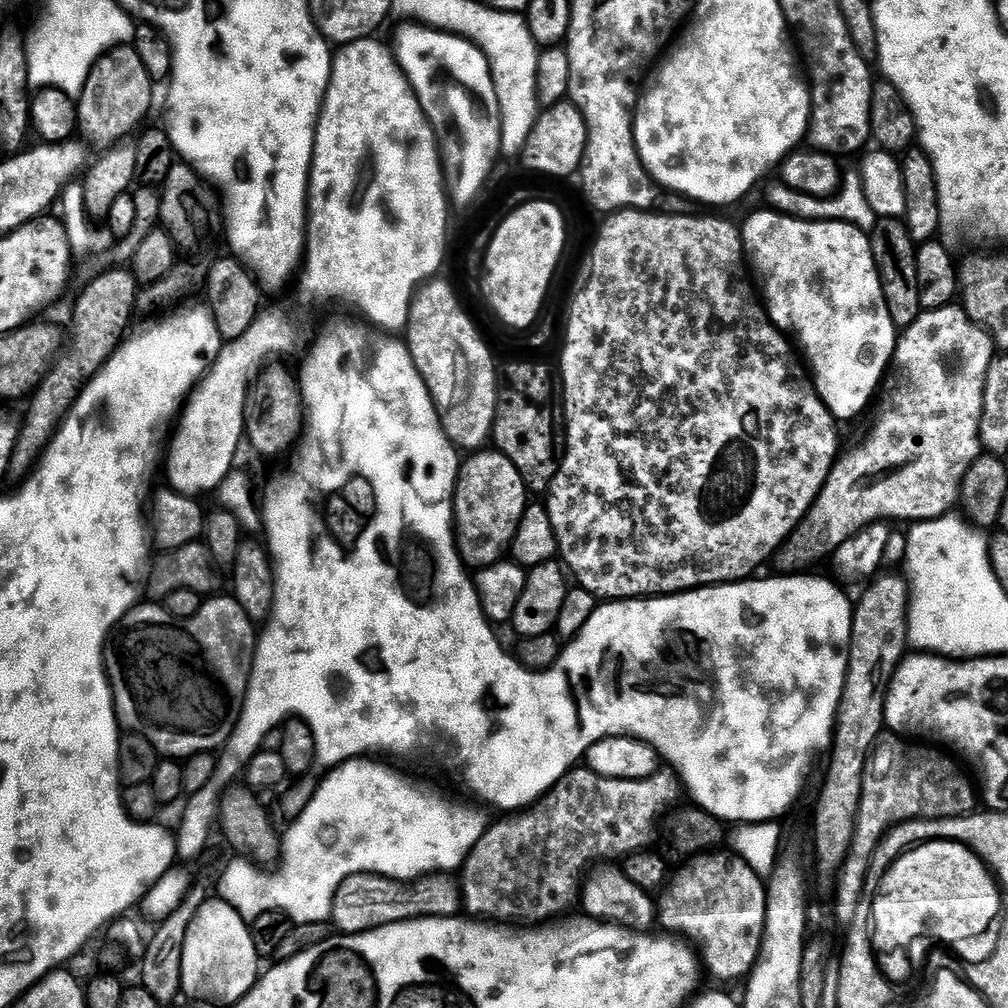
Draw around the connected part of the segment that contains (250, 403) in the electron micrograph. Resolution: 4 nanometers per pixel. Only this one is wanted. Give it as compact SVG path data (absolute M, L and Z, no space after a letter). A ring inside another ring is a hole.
M280 364L261 367L258 375L251 382L244 406L246 440L264 456L276 456L284 452L296 440L296 434L305 425L302 409L302 397L298 380Z

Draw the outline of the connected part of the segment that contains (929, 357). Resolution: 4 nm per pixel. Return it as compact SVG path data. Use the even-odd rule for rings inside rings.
M947 306L942 308L936 308L932 311L921 311L920 317L916 319L908 327L910 329L910 334L902 334L903 336L910 336L910 338L906 338L906 342L902 342L902 348L896 348L896 353L892 356L892 363L886 373L886 375L891 378L892 380L896 380L900 386L908 386L908 390L920 390L920 396L922 396L922 402L920 402L920 414L918 416L874 416L874 419L871 421L872 423L872 429L868 432L868 437L865 438L864 441L861 442L861 444L856 444L853 446L852 449L849 450L848 453L841 455L839 459L837 459L836 463L832 465L832 472L830 475L828 475L828 480L826 483L824 483L824 489L820 491L818 494L818 498L813 502L812 508L810 511L808 511L808 515L806 519L797 526L795 530L793 530L791 536L788 537L787 540L784 542L784 547L780 549L779 552L776 553L774 557L774 564L777 564L777 569L783 570L785 573L788 574L796 574L799 573L801 570L808 570L811 568L808 568L811 566L811 564L816 564L819 562L819 560L826 561L833 555L834 552L838 550L840 546L842 546L843 543L847 542L849 539L851 539L854 536L859 535L861 532L863 532L865 529L871 528L873 525L875 525L877 522L891 522L890 520L908 520L907 522L919 522L922 520L938 520L942 516L949 515L953 511L952 507L957 507L959 498L960 498L960 482L964 479L964 475L968 473L968 468L976 461L980 455L982 455L982 443L981 443L981 434L980 434L980 419L982 418L984 414L984 390L985 390L985 384L987 382L987 372L988 368L991 365L992 359L994 357L994 341L991 336L988 335L987 332L984 331L983 328L980 327L980 325L976 324L975 321L971 320L968 316L967 312L964 311L963 307L956 306Z

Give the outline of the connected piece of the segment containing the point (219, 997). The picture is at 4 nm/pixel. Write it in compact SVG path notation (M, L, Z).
M223 898L215 899L205 899L186 934L186 946L182 950L182 992L185 997L189 996L192 1000L235 1006L255 986L262 972L262 960L256 954L249 921L243 920Z

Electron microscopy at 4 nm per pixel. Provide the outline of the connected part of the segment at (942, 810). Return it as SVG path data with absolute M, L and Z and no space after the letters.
M888 734L877 743L864 773L864 785L862 786L862 798L858 806L858 818L856 819L856 834L852 839L854 858L847 858L838 878L846 880L860 880L864 884L867 878L868 868L871 865L872 856L882 837L893 826L900 824L903 818L919 818L921 820L948 820L952 817L962 817L975 813L978 806L978 792L972 789L968 776L947 756L947 751L939 752L936 748L927 748L927 743L913 742L900 734Z

